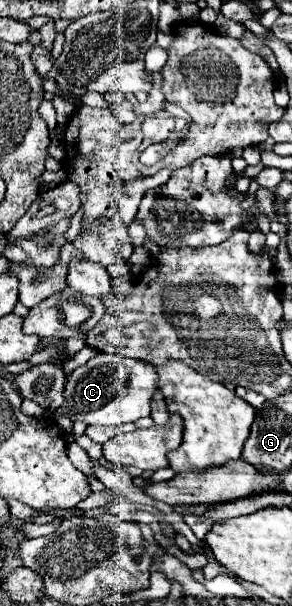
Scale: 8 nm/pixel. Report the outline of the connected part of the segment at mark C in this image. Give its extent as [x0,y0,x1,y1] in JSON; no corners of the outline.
[60,353,158,425]

